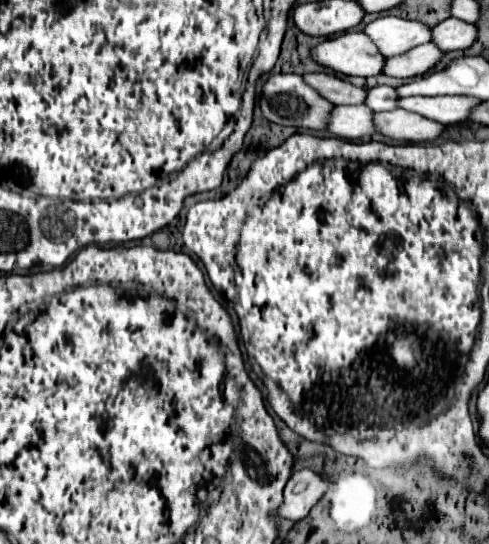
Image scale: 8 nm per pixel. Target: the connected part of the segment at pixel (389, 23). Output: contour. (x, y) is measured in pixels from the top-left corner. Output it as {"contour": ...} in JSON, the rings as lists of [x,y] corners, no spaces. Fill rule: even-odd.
{"contour":[[[382,16],[364,26],[364,34],[374,42],[380,54],[398,56],[406,50],[430,42],[430,28],[398,16]]]}

